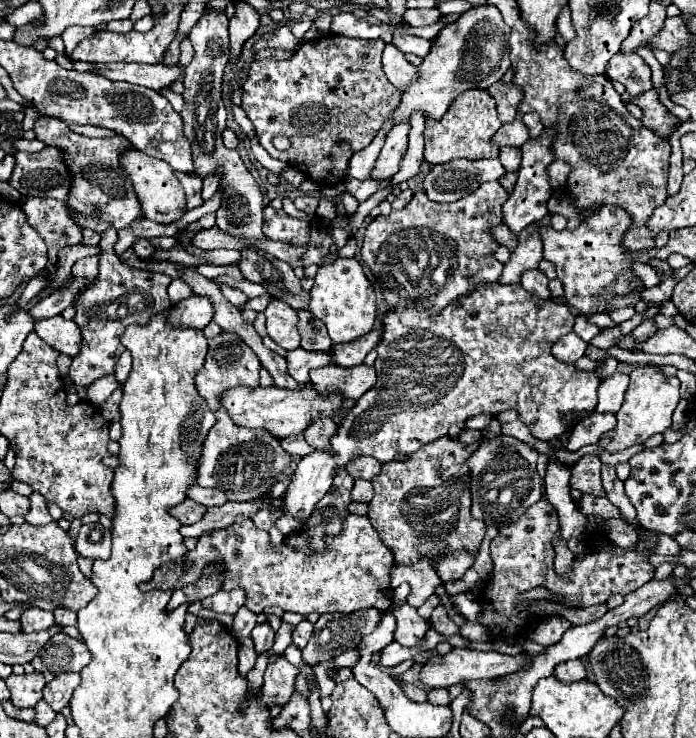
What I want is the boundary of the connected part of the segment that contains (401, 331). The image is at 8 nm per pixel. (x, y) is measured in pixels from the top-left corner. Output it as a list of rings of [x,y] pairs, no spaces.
[[[490,284],[478,286],[474,294],[460,298],[458,302],[446,306],[442,314],[426,314],[426,310],[392,310],[384,316],[384,334],[376,352],[376,374],[378,380],[368,390],[354,408],[346,414],[338,432],[332,438],[332,450],[336,456],[328,452],[312,452],[298,462],[298,468],[288,484],[288,490],[282,496],[280,506],[270,506],[272,510],[280,510],[284,516],[290,516],[298,522],[304,522],[318,500],[330,490],[336,468],[346,466],[356,456],[374,456],[378,462],[390,462],[396,454],[406,452],[412,454],[422,446],[446,436],[450,426],[466,428],[466,420],[478,414],[500,414],[508,408],[520,414],[520,420],[530,428],[530,432],[538,440],[552,440],[564,434],[570,428],[574,412],[594,410],[598,402],[598,376],[592,372],[576,370],[574,364],[566,366],[558,362],[550,354],[550,346],[572,332],[574,316],[568,306],[558,304],[554,300],[542,300],[526,290],[520,284]]]

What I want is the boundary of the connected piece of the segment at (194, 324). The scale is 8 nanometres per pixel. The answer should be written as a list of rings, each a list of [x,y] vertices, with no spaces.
[[[190,296],[182,302],[176,302],[170,306],[168,324],[174,328],[200,328],[204,330],[208,322],[212,320],[212,306],[208,298],[202,296]]]

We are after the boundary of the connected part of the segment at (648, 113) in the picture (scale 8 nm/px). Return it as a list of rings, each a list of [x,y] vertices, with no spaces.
[[[652,88],[646,94],[638,96],[638,98],[630,98],[628,94],[622,96],[624,102],[634,102],[636,106],[642,108],[642,124],[652,130],[658,132],[660,138],[668,138],[670,132],[676,128],[676,124],[680,124],[680,118],[676,118],[658,98],[658,92]]]

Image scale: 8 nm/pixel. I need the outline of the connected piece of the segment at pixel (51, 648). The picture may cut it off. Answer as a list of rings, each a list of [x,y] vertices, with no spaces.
[[[58,632],[46,642],[46,646],[42,646],[42,650],[38,650],[32,666],[36,672],[50,672],[58,676],[64,672],[80,672],[86,662],[90,662],[90,650],[86,650],[80,640]]]

